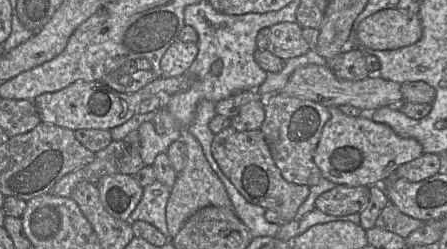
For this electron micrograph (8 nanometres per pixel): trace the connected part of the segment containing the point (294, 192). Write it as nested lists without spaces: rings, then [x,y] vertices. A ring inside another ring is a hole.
[[[230,125],[215,134],[211,151],[224,175],[247,201],[278,213],[278,224],[293,220],[298,208],[310,193],[308,185],[288,182],[283,178],[260,129],[237,131]]]

